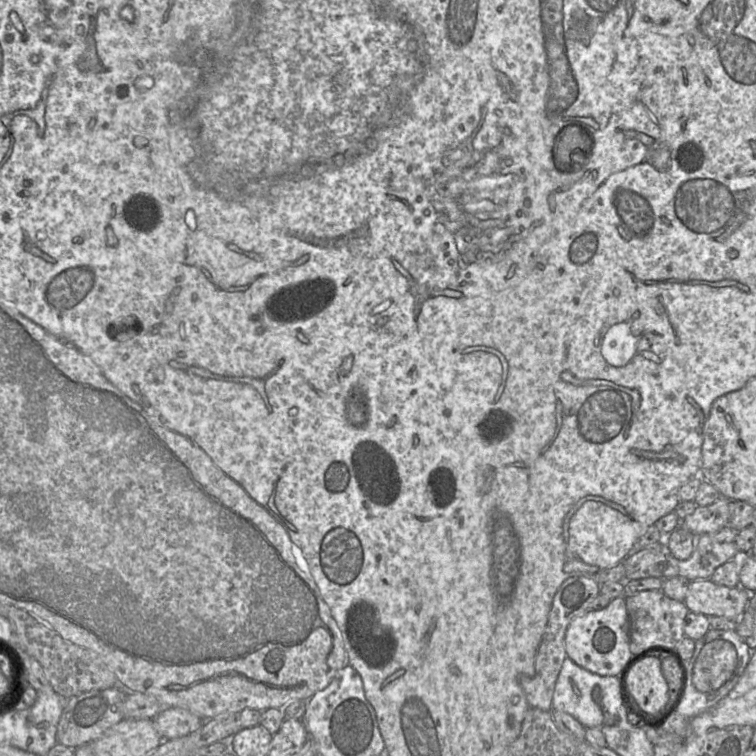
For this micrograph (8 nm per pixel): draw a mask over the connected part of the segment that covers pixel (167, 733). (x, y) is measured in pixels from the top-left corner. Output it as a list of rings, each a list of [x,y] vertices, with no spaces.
[[[179,707],[163,708],[152,721],[163,740],[188,736],[204,722],[189,710]]]

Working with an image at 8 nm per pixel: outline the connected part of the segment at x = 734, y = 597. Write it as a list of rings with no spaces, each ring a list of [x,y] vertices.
[[[709,579],[691,581],[684,603],[691,612],[738,620],[750,595],[741,585],[727,587]]]

